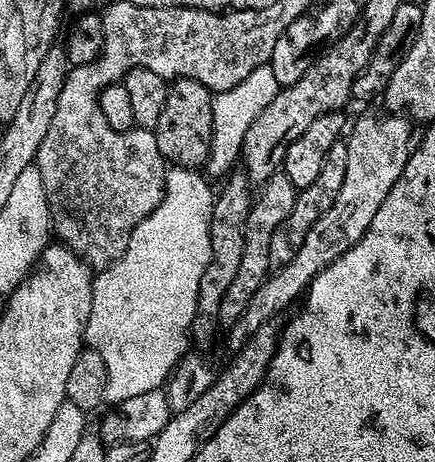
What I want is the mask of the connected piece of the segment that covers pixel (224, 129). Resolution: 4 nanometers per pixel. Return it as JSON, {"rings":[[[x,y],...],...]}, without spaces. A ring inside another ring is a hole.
{"rings":[[[268,64],[255,68],[247,80],[239,80],[235,88],[219,90],[213,94],[213,139],[209,149],[207,170],[210,175],[221,174],[225,176],[234,169],[235,163],[241,155],[243,136],[247,134],[247,128],[251,128],[255,116],[275,100],[275,96],[281,91],[279,80],[275,80],[275,72],[271,72]]]}

